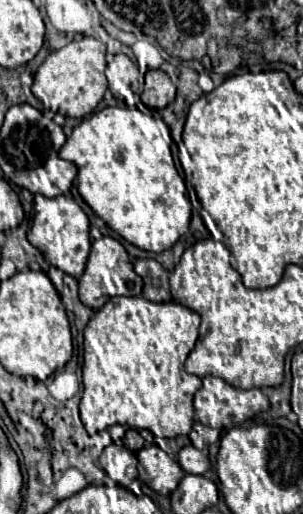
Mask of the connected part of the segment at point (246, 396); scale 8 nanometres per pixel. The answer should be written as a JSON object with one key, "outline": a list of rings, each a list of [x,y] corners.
{"outline":[[[205,377],[203,387],[195,393],[195,415],[197,419],[213,429],[233,429],[243,425],[247,419],[265,413],[271,409],[269,399],[263,395],[261,389],[235,389],[219,377]]]}

